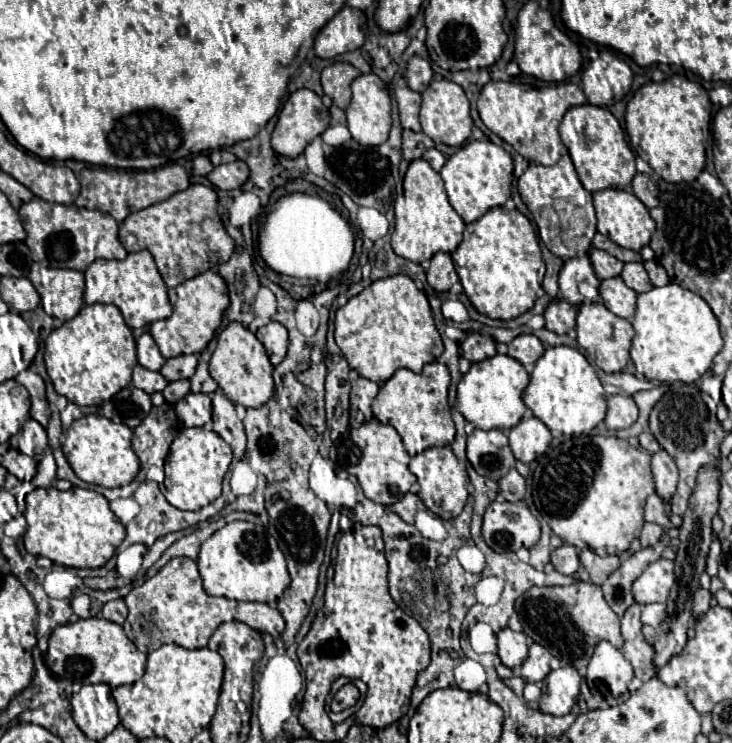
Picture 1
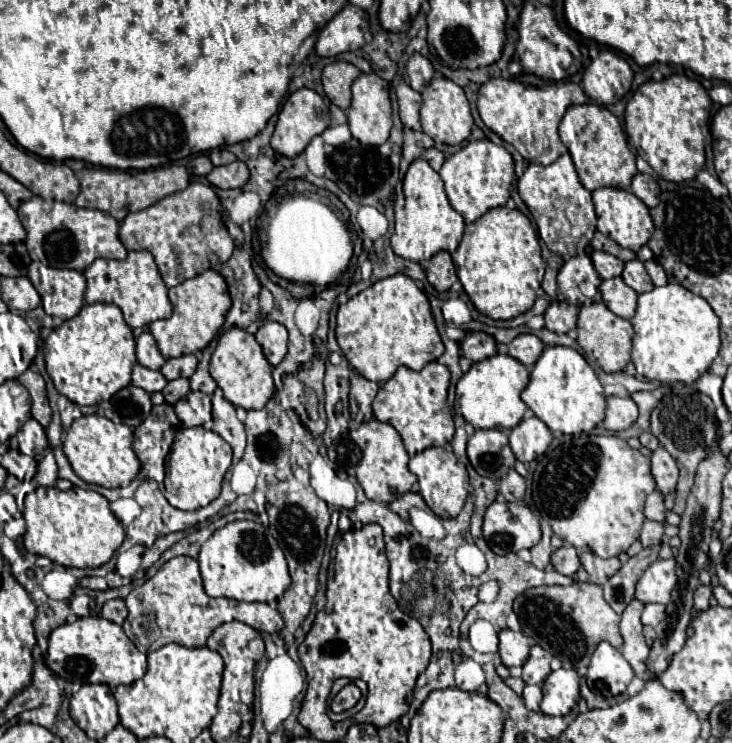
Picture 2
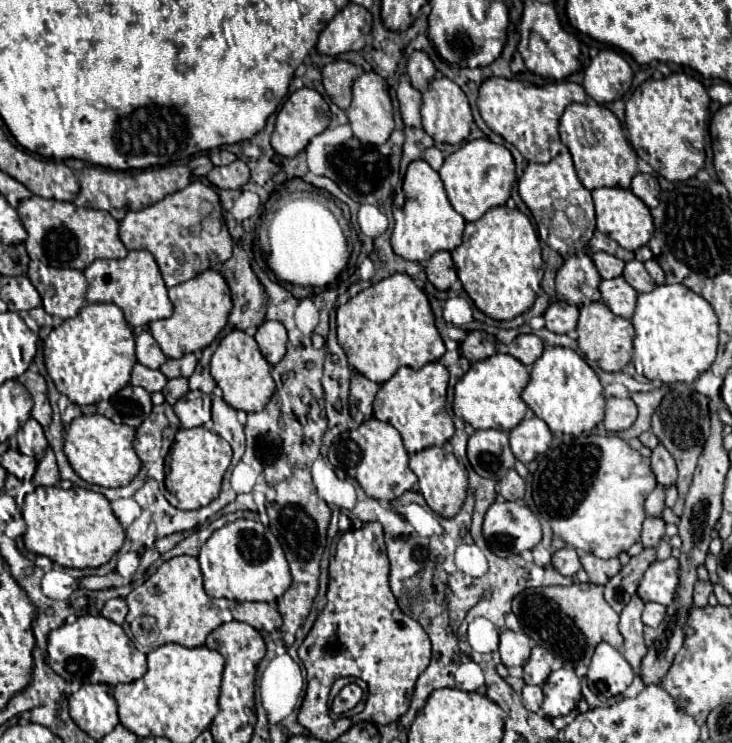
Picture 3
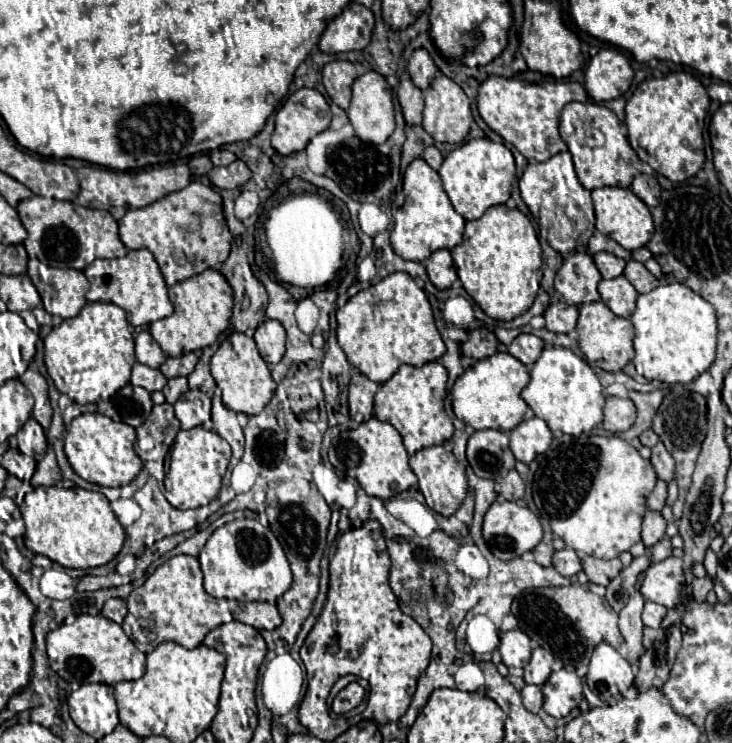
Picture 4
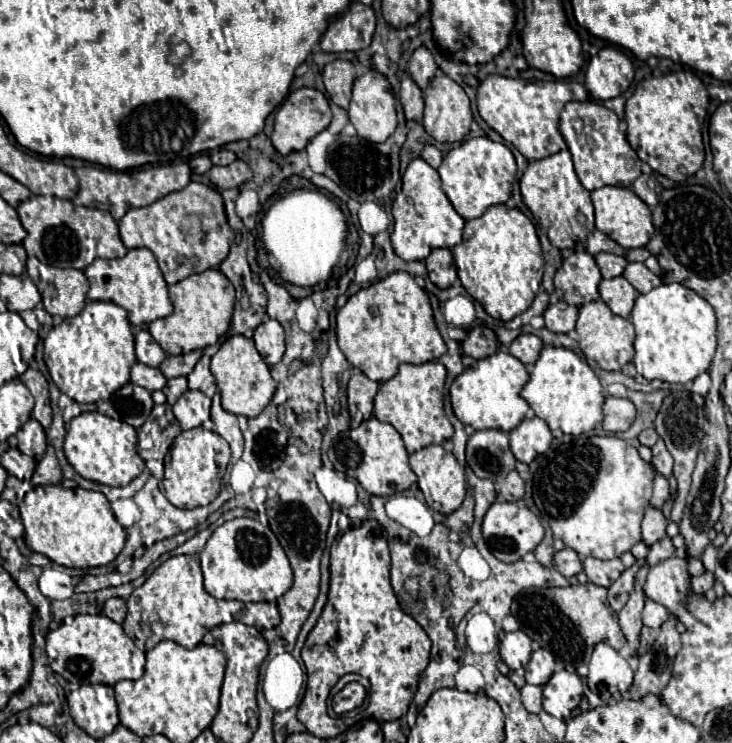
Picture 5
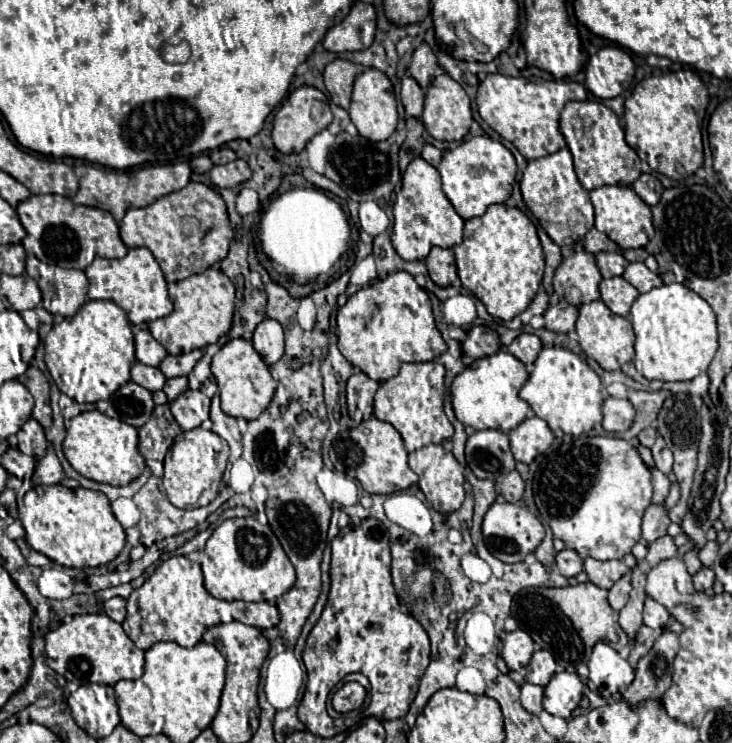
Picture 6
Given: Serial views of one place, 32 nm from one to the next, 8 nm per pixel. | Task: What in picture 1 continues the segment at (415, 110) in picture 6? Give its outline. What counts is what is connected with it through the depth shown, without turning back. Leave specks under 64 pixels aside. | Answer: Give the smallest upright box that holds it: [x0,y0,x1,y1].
[396,88,420,132]

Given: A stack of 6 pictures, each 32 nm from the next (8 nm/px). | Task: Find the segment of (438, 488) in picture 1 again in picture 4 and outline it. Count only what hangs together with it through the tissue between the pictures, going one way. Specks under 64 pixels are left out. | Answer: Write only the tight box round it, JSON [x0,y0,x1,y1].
[410,446,468,516]

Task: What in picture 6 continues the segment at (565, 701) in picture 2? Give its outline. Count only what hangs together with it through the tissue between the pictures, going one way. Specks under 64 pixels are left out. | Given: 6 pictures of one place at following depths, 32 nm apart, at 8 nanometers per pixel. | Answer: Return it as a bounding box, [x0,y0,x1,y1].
[544,672,582,718]

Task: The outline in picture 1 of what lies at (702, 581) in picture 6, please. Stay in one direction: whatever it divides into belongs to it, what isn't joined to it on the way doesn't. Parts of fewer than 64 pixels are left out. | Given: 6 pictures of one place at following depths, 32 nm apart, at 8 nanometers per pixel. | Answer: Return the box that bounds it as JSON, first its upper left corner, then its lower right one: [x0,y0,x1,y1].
[692,588,712,622]

